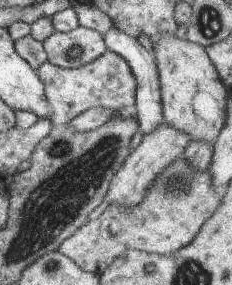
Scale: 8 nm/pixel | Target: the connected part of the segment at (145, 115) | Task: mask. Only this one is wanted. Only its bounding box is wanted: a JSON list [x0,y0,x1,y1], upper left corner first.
[102,27,164,134]

